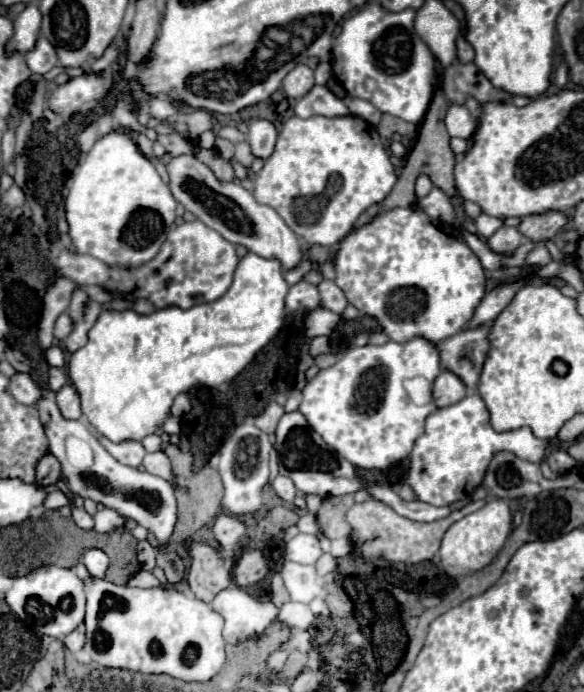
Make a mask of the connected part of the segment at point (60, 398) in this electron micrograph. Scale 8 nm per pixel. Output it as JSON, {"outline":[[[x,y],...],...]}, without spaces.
{"outline":[[[71,383],[57,391],[57,405],[65,419],[81,419],[81,399]]]}

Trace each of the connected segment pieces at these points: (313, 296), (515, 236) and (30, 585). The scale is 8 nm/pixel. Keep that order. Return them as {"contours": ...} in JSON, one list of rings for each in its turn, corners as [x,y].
{"contours":[[[[299,281],[295,283],[289,293],[287,293],[287,299],[285,299],[285,307],[287,311],[299,311],[299,309],[305,309],[305,311],[313,311],[319,307],[319,291],[315,285],[307,283],[307,281]]],[[[501,227],[493,237],[487,239],[487,245],[495,253],[511,253],[515,251],[523,241],[523,235],[517,227]]],[[[43,565],[25,577],[17,577],[13,587],[5,593],[5,601],[19,621],[33,631],[49,637],[69,635],[85,617],[85,585],[71,571],[57,565]]]]}

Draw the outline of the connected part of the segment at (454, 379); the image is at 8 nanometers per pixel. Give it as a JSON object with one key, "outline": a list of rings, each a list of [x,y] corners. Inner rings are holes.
{"outline":[[[443,371],[437,375],[437,379],[433,383],[433,397],[435,397],[437,407],[453,405],[453,403],[461,401],[461,397],[465,397],[465,395],[467,395],[467,387],[455,373]]]}

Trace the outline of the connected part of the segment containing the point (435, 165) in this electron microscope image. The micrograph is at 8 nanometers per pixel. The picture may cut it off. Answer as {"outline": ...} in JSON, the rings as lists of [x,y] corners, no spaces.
{"outline":[[[441,89],[435,91],[435,97],[429,105],[429,111],[421,123],[421,133],[419,133],[419,141],[415,145],[415,149],[411,151],[401,175],[399,175],[399,181],[397,185],[393,187],[393,191],[387,195],[385,201],[369,207],[359,219],[357,219],[357,225],[363,225],[363,223],[369,223],[377,213],[383,213],[387,209],[393,209],[393,207],[407,207],[407,205],[413,205],[415,203],[415,191],[413,191],[413,185],[417,181],[419,175],[427,175],[431,179],[431,183],[435,187],[439,187],[447,197],[455,197],[457,195],[457,189],[455,189],[455,175],[453,175],[453,167],[455,167],[455,153],[451,151],[449,147],[449,133],[445,129],[445,115],[447,115],[447,107],[449,107],[449,101],[445,101],[445,95],[441,93]]]}

